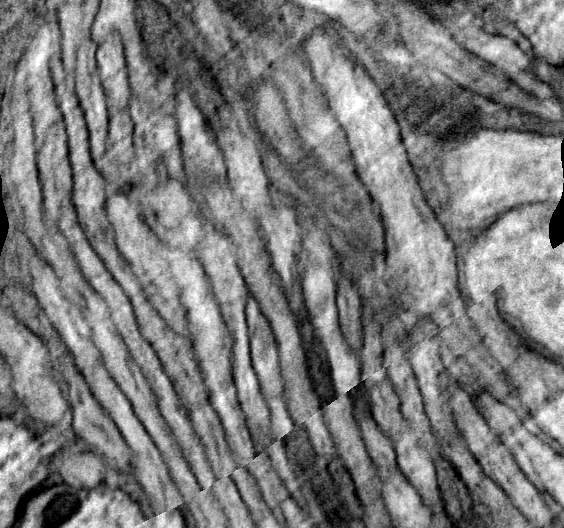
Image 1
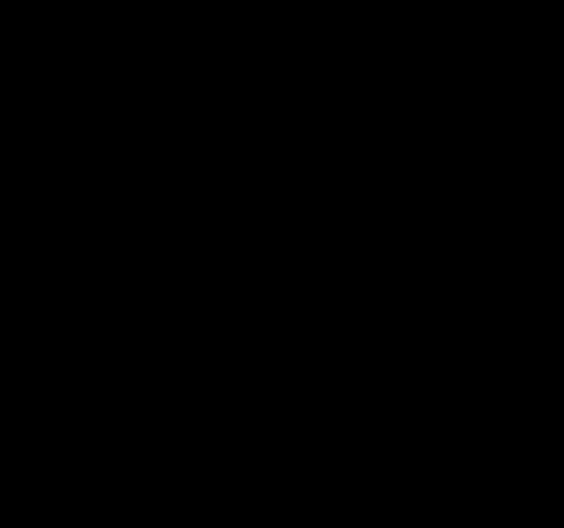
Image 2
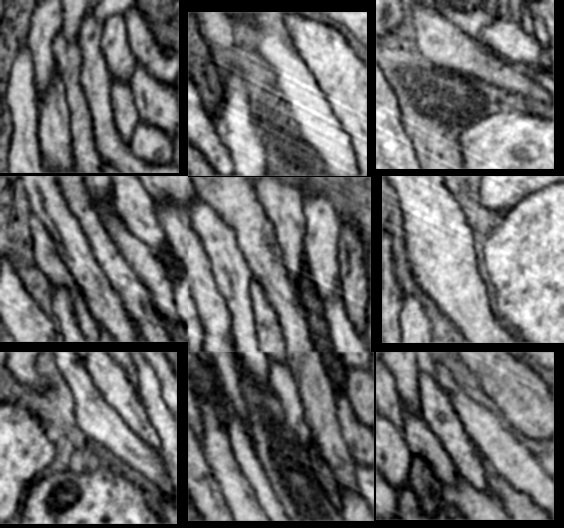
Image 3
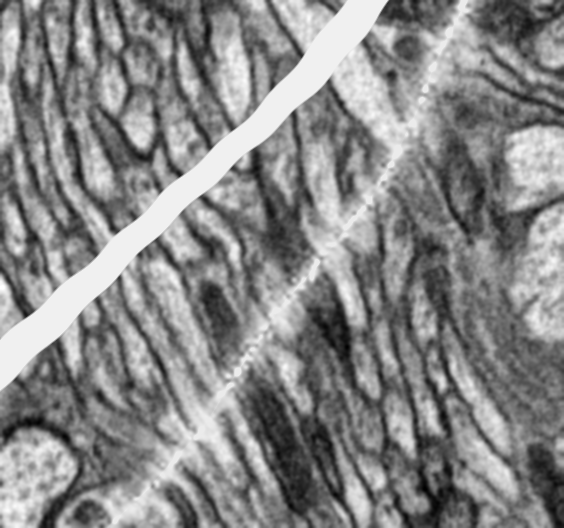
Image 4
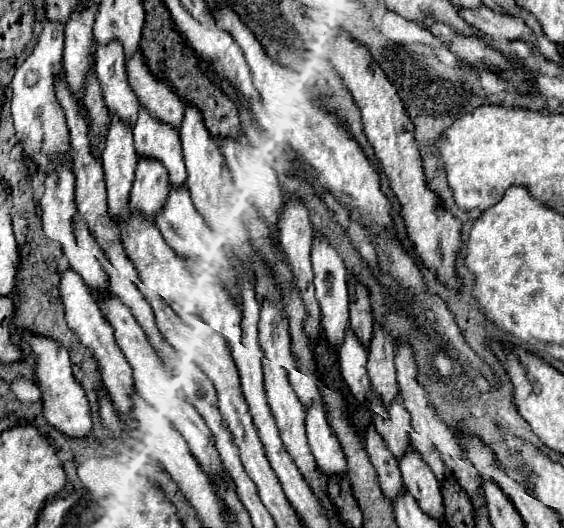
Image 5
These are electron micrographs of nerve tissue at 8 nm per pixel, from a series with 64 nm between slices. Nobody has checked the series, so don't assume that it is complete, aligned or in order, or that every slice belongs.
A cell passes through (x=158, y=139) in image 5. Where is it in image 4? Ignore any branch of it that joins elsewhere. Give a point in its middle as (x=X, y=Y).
(x=142, y=70)

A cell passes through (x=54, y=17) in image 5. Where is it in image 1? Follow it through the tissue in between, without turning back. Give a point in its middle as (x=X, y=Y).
(x=50, y=0)

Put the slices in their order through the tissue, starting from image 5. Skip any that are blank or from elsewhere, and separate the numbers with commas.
5, 1, 3, 4

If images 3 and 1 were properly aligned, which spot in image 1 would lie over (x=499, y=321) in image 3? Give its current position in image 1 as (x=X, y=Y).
(x=508, y=323)

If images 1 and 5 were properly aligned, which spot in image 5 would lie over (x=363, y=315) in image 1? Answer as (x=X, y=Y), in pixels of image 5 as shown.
(x=371, y=293)

